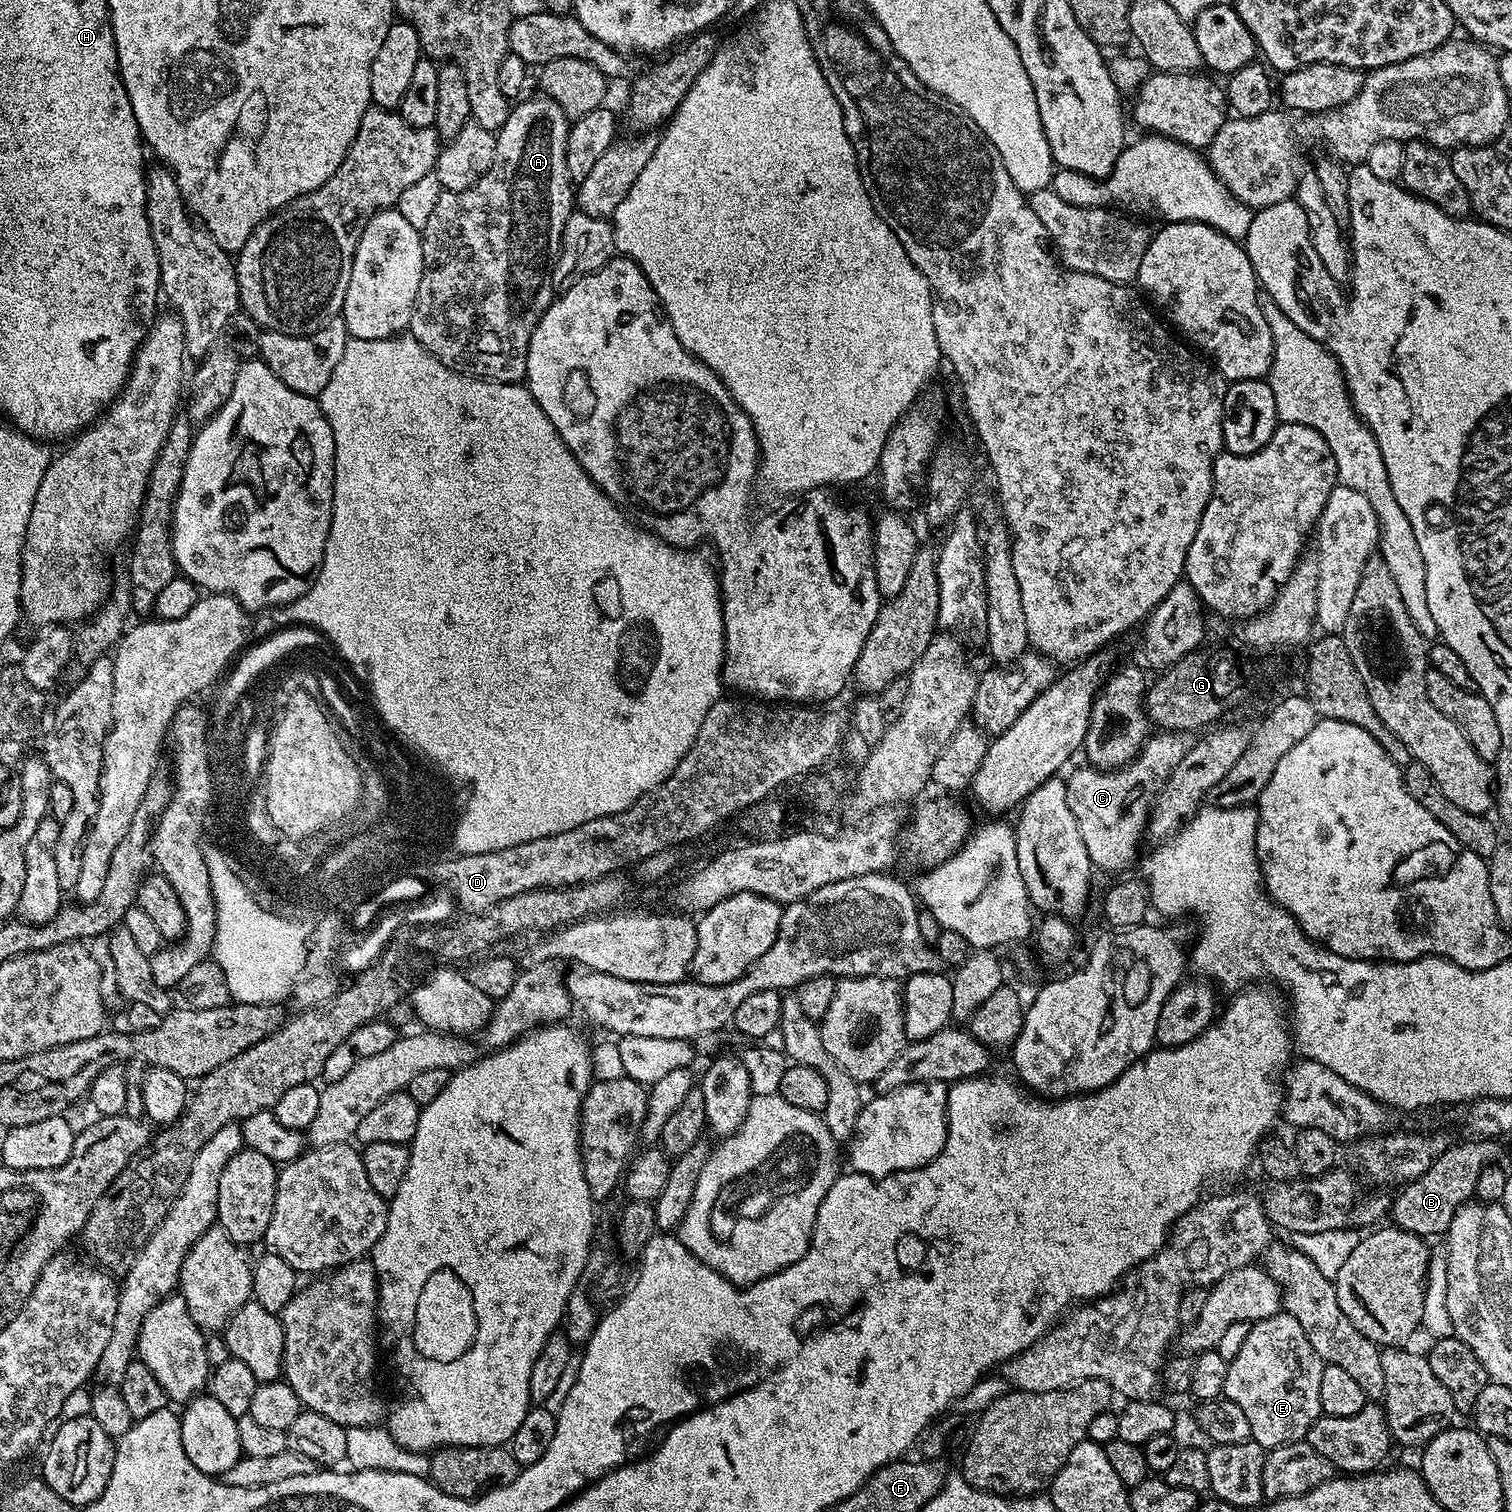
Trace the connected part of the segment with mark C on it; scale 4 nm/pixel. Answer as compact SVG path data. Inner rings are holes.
M1161 731L1159 734L1149 735L1142 751L1123 768L1114 772L1101 772L1098 768L1083 766L1084 768L1076 768L1066 776L1066 806L1070 806L1071 812L1074 813L1074 822L1078 822L1078 834L1082 834L1082 842L1086 845L1086 854L1090 854L1093 869L1120 872L1116 874L1127 873L1124 871L1135 862L1136 855L1140 852L1140 839L1145 839L1156 796L1193 743L1193 737L1189 733Z

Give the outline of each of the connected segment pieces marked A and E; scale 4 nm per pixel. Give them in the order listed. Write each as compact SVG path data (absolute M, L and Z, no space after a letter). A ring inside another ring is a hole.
M535 94L529 100L521 99L520 105L509 111L506 122L496 133L496 149L494 150L494 162L474 186L470 186L461 192L441 191L438 203L430 213L426 226L422 229L420 241L422 242L422 258L424 259L424 273L422 282L418 286L418 298L414 306L410 335L426 349L438 362L446 367L453 368L456 372L462 372L465 376L474 376L481 380L497 380L500 384L519 384L527 377L526 362L530 350L530 338L536 323L542 318L542 314L552 305L554 289L552 287L552 268L556 265L556 258L560 254L560 235L564 233L564 227L569 216L574 211L574 182L566 170L566 142L568 141L568 129L570 121L558 106L548 96Z
M1281 1310L1265 1320L1258 1320L1249 1327L1246 1342L1242 1342L1242 1350L1228 1361L1224 1396L1244 1411L1250 1418L1250 1434L1252 1439L1263 1448L1277 1448L1287 1444L1301 1443L1307 1437L1310 1426L1321 1416L1322 1397L1319 1396L1322 1383L1324 1360L1310 1346L1310 1338L1306 1338L1306 1330L1287 1310Z

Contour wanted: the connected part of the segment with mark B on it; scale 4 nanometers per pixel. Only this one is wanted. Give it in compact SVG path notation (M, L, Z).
M1468 1138L1465 1144L1445 1147L1428 1171L1410 1181L1397 1191L1390 1204L1390 1220L1393 1225L1415 1236L1443 1237L1450 1222L1462 1205L1476 1195L1479 1175L1486 1167L1495 1165L1500 1159L1500 1148L1492 1138Z

